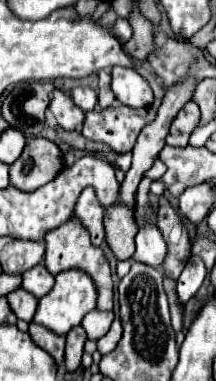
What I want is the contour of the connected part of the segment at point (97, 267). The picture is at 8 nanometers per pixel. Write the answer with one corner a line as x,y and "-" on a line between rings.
71,217
67,223
63,223
61,227
57,227
55,231
49,231
45,237
45,267
49,269
51,275
57,275
61,271
67,269
83,269
85,273
91,275
91,279
97,285
99,291
99,299
97,299
97,309
101,311
111,311
113,309
113,279
111,279
111,267
109,261
103,255
101,247
95,247
87,235
87,229
79,223
79,219

